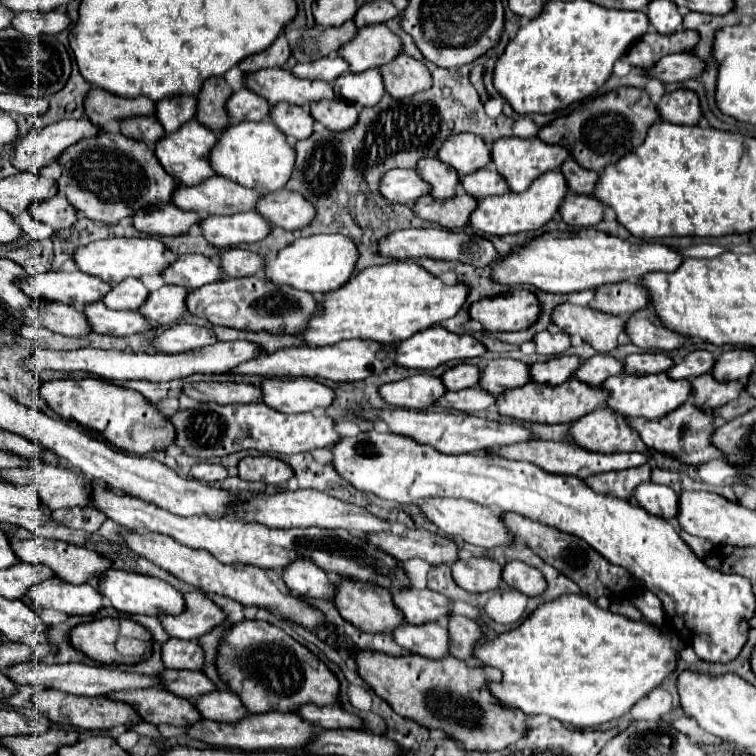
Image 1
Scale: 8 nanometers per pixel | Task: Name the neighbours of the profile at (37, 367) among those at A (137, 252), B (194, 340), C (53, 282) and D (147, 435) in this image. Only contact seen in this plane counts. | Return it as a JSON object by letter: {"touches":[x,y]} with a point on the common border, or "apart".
{"A":"apart","B":{"touches":[198,348]},"C":"apart","D":{"touches":[103,378]}}

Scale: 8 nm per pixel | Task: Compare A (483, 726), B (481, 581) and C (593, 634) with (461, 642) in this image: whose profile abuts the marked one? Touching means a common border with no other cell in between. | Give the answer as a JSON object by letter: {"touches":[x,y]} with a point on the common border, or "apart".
{"A":{"touches":[460,659]},"B":"apart","C":{"touches":[474,649]}}

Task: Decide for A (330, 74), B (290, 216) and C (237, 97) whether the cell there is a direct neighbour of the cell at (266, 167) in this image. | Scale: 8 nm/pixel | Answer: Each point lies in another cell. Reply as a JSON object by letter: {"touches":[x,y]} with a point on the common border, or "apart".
{"A":"apart","B":{"touches":[272,190]},"C":{"touches":[249,121]}}

